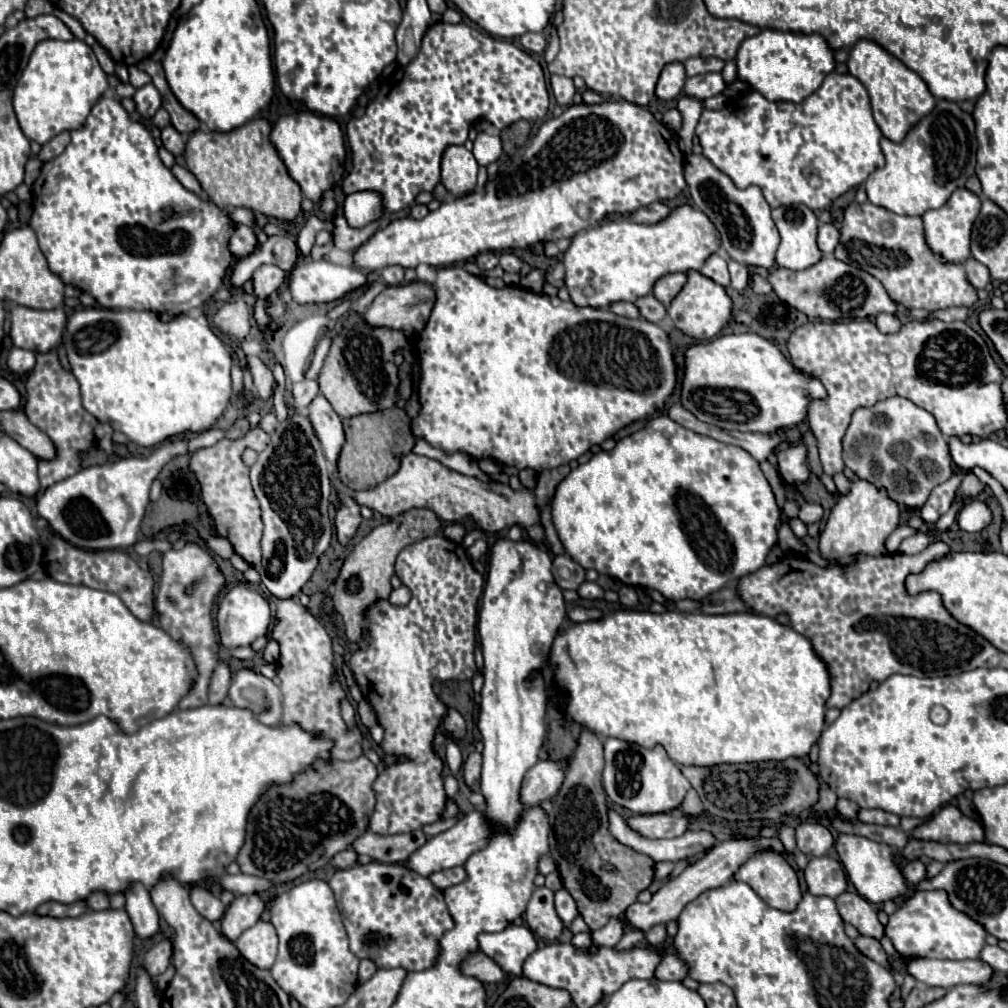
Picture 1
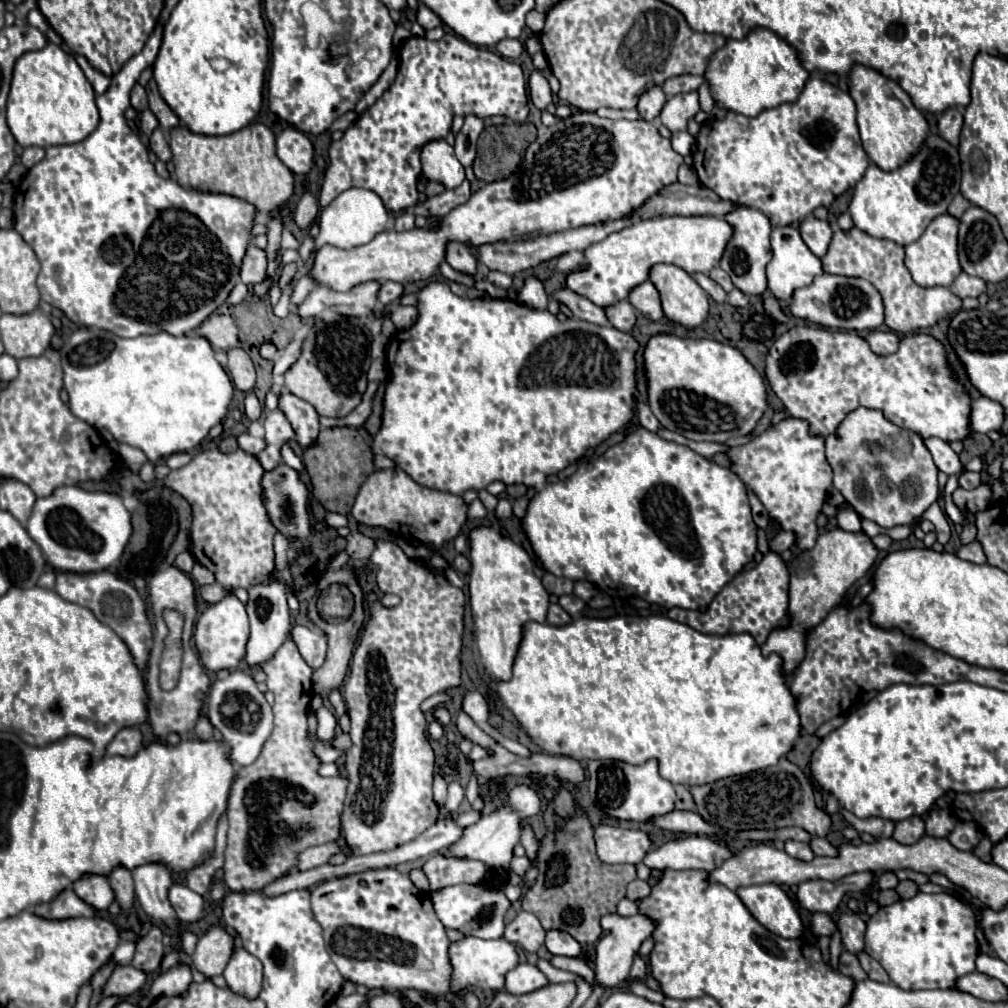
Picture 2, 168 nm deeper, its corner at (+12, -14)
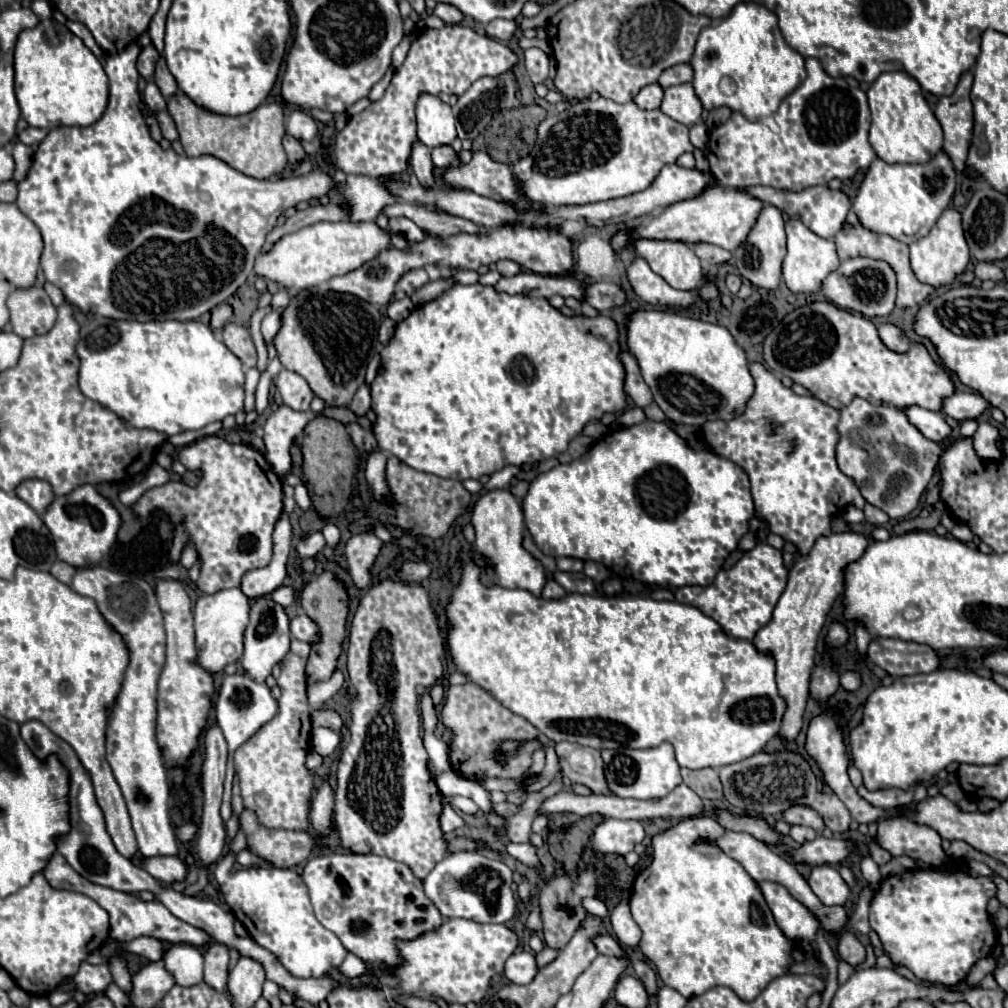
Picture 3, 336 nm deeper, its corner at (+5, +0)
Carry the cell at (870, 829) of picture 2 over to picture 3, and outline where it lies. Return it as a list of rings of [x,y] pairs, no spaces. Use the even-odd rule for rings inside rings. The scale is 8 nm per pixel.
[[[863,784],[857,786],[859,796],[864,798],[867,802],[881,806],[881,808],[895,808],[895,806],[905,806],[913,802],[913,792],[915,788],[879,788],[879,790],[867,790]]]

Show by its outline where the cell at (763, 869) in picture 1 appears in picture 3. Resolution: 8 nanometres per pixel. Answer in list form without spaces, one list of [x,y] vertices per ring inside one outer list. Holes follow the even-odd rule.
[[[759,882],[777,926],[793,942],[813,942],[819,930],[817,918],[797,902],[781,884]]]

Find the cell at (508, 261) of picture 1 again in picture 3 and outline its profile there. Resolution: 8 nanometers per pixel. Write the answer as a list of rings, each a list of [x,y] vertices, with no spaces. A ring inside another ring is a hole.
[[[499,260],[497,270],[501,276],[515,276],[521,272],[521,266],[517,262],[511,262],[511,260]]]

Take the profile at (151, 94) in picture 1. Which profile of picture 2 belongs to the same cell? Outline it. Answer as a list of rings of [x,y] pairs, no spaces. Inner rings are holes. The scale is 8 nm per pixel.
[[[136,84],[136,86],[132,88],[132,94],[130,94],[130,102],[132,102],[132,106],[134,106],[134,110],[136,110],[136,112],[142,112],[142,110],[148,106],[148,100],[146,100],[146,92],[144,92],[144,88],[142,88],[140,84]]]

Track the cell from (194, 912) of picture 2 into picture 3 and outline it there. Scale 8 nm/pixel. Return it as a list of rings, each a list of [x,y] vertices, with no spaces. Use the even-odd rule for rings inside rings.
[[[141,856],[139,866],[165,884],[181,882],[187,876],[187,868],[177,856],[151,856],[151,858]]]

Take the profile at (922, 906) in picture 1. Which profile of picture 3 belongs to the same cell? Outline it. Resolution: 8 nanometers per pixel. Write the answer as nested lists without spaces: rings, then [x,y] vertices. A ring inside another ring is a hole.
[[[917,868],[881,880],[875,898],[871,902],[869,920],[871,928],[877,932],[881,940],[883,950],[895,964],[905,966],[921,980],[953,986],[967,978],[967,972],[977,960],[991,956],[997,944],[997,934],[991,916],[987,912],[987,904],[995,894],[997,886],[993,878],[971,876],[965,868],[953,872],[943,872],[939,868]]]

